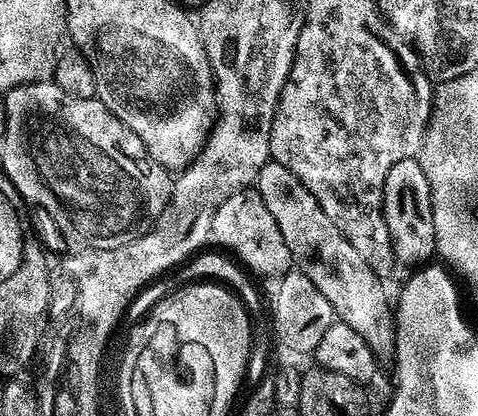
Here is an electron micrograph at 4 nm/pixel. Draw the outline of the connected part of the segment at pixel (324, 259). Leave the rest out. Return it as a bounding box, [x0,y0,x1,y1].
[256,161,394,349]

